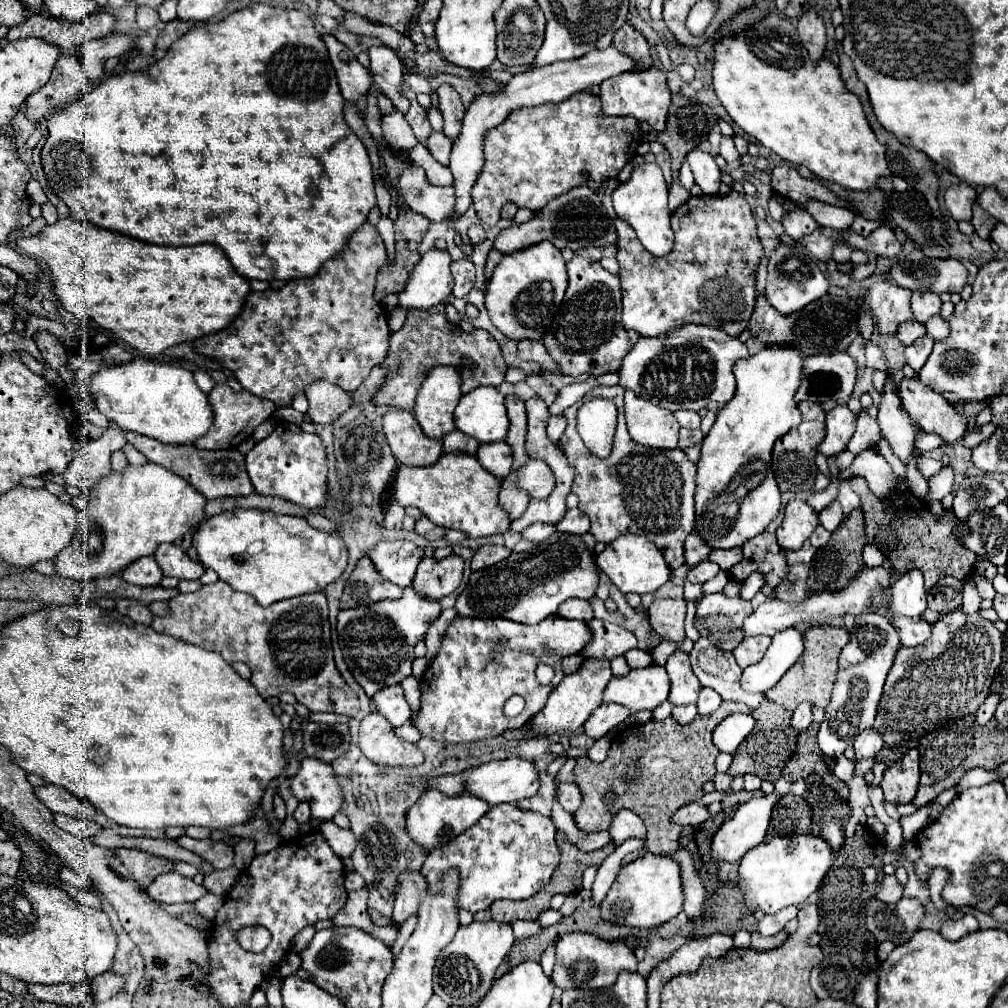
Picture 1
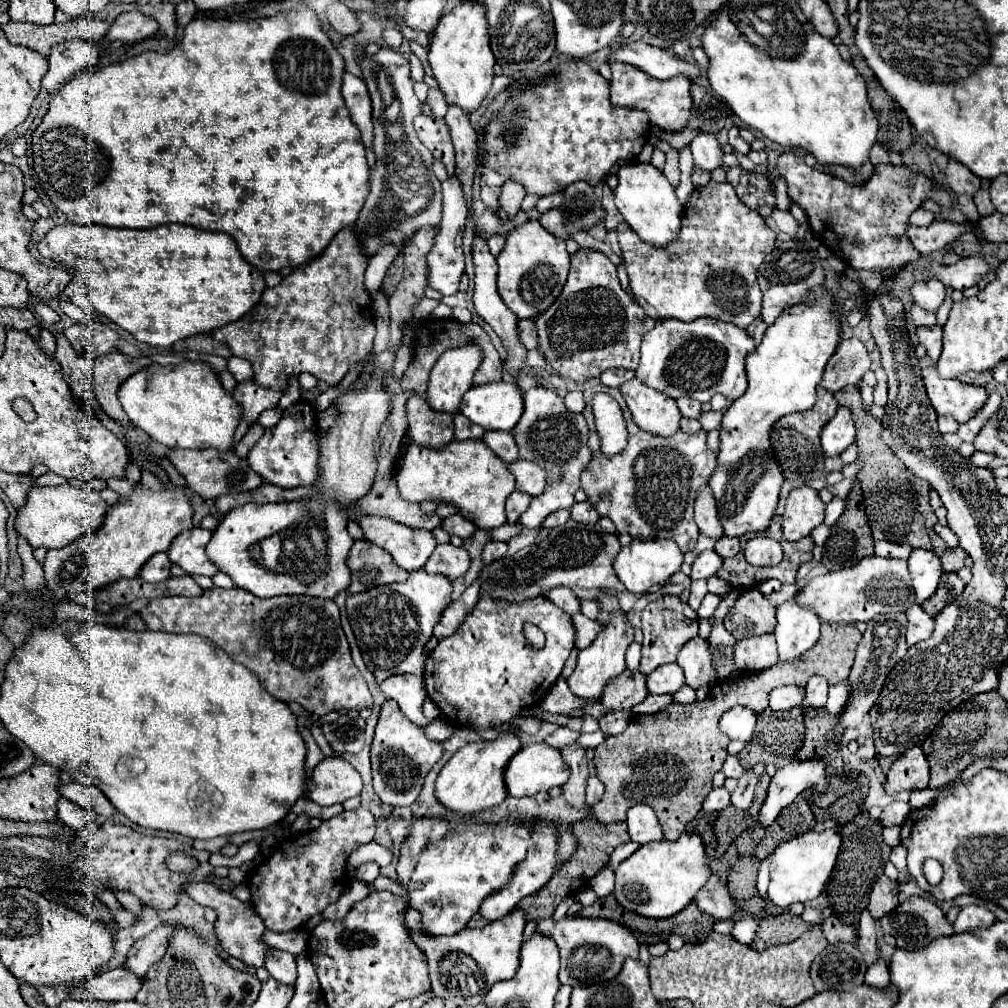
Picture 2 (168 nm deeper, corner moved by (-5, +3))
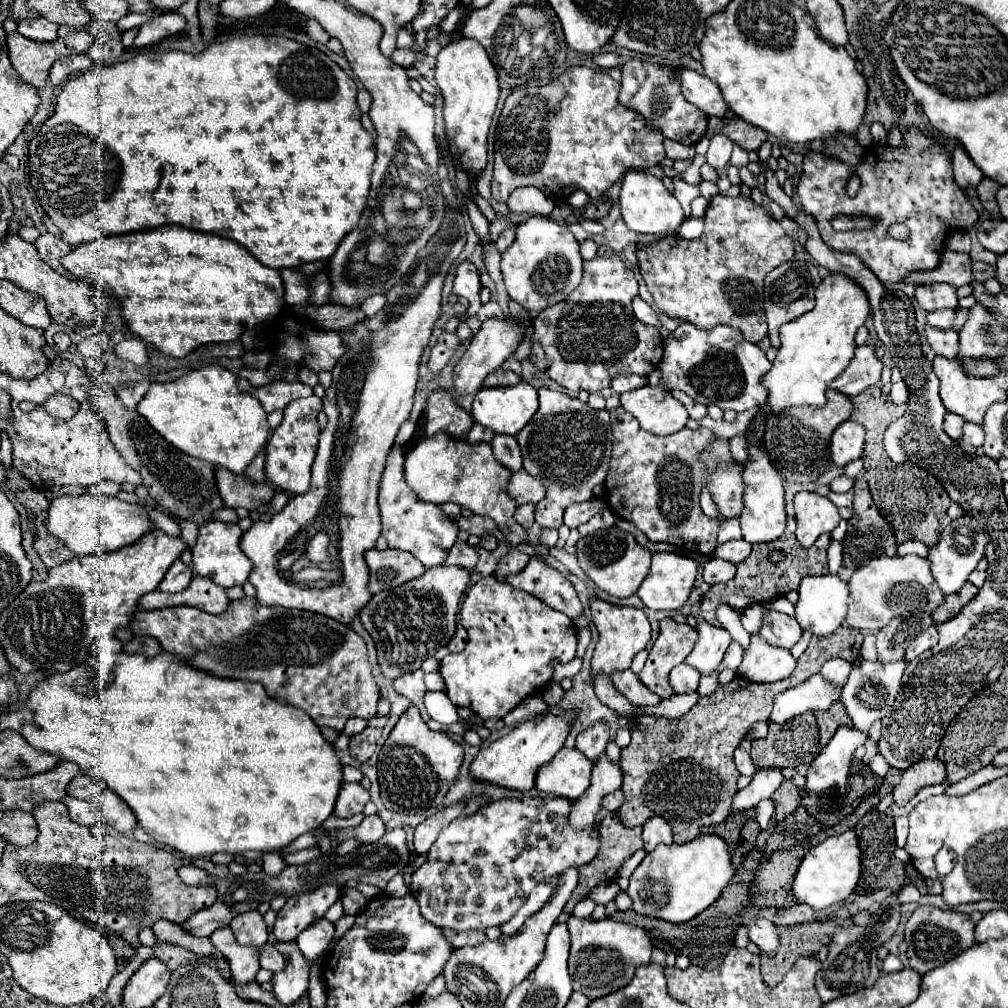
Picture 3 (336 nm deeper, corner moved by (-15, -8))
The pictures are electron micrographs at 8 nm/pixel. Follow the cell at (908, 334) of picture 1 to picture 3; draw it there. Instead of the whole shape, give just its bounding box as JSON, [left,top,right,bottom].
[927,309,955,329]

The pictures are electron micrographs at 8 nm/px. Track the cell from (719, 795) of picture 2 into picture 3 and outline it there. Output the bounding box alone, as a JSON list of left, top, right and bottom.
[731,767,783,811]

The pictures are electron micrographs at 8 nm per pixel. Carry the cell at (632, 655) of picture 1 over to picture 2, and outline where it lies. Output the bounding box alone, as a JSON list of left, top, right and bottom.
[627,642,641,670]

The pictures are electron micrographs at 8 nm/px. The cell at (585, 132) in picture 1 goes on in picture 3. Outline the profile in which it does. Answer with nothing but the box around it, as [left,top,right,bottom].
[491,67,665,201]

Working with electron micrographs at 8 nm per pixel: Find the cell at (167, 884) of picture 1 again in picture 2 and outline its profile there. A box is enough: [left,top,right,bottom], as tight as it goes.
[183,882,271,969]

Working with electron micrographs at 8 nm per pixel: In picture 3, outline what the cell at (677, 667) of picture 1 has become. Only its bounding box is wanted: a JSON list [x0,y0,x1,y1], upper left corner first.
[685,615,731,675]

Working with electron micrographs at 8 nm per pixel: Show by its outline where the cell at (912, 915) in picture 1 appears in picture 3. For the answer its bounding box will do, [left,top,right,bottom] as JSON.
[905,905,977,975]

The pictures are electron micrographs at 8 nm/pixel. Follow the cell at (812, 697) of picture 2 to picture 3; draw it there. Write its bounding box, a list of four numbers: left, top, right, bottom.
[821,659,853,683]

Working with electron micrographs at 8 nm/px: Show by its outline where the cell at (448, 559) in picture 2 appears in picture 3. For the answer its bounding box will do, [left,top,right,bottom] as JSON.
[445,541,477,569]

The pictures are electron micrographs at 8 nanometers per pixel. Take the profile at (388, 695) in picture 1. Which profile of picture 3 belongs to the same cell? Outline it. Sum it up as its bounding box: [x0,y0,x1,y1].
[393,669,431,721]

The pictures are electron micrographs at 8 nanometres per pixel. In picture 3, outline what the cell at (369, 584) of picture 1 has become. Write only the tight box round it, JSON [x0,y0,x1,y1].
[365,549,425,595]

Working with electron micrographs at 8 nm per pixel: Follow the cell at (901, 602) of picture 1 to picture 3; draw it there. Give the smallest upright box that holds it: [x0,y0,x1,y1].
[929,513,987,595]

